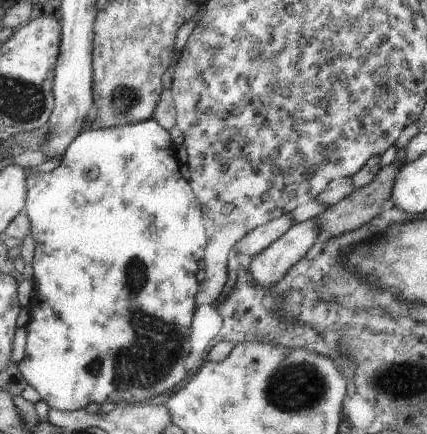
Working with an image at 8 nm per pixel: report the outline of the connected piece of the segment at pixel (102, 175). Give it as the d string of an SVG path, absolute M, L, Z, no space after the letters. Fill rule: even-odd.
M150 117L132 124L80 131L62 156L62 162L54 170L49 173L36 173L32 171L34 168L26 168L28 192L25 212L29 214L33 224L32 235L36 239L37 249L32 264L35 289L30 294L30 319L24 326L27 336L25 355L17 365L50 409L74 412L83 409L89 402L99 405L104 402L138 404L160 392L166 392L168 388L178 384L186 374L182 362L190 354L188 340L193 313L196 311L196 262L203 258L202 252L206 251L206 242L209 240L206 240L204 234L204 224L200 224L200 204L192 194L190 184L180 176L180 166L174 154L176 148L167 130Z

